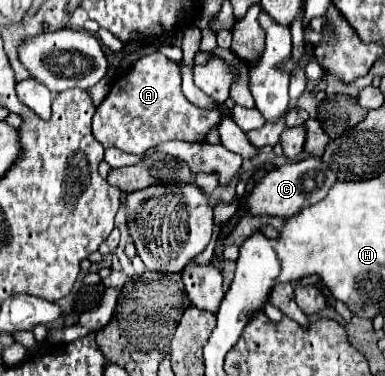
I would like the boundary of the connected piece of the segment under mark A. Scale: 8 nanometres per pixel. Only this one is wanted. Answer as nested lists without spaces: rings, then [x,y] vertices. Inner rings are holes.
[[[155,52],[139,58],[131,72],[113,84],[93,116],[93,136],[105,148],[143,154],[151,146],[167,140],[203,142],[209,130],[217,128],[227,114],[231,114],[231,110],[225,104],[217,104],[217,108],[199,108],[191,104],[181,92],[179,66]]]

